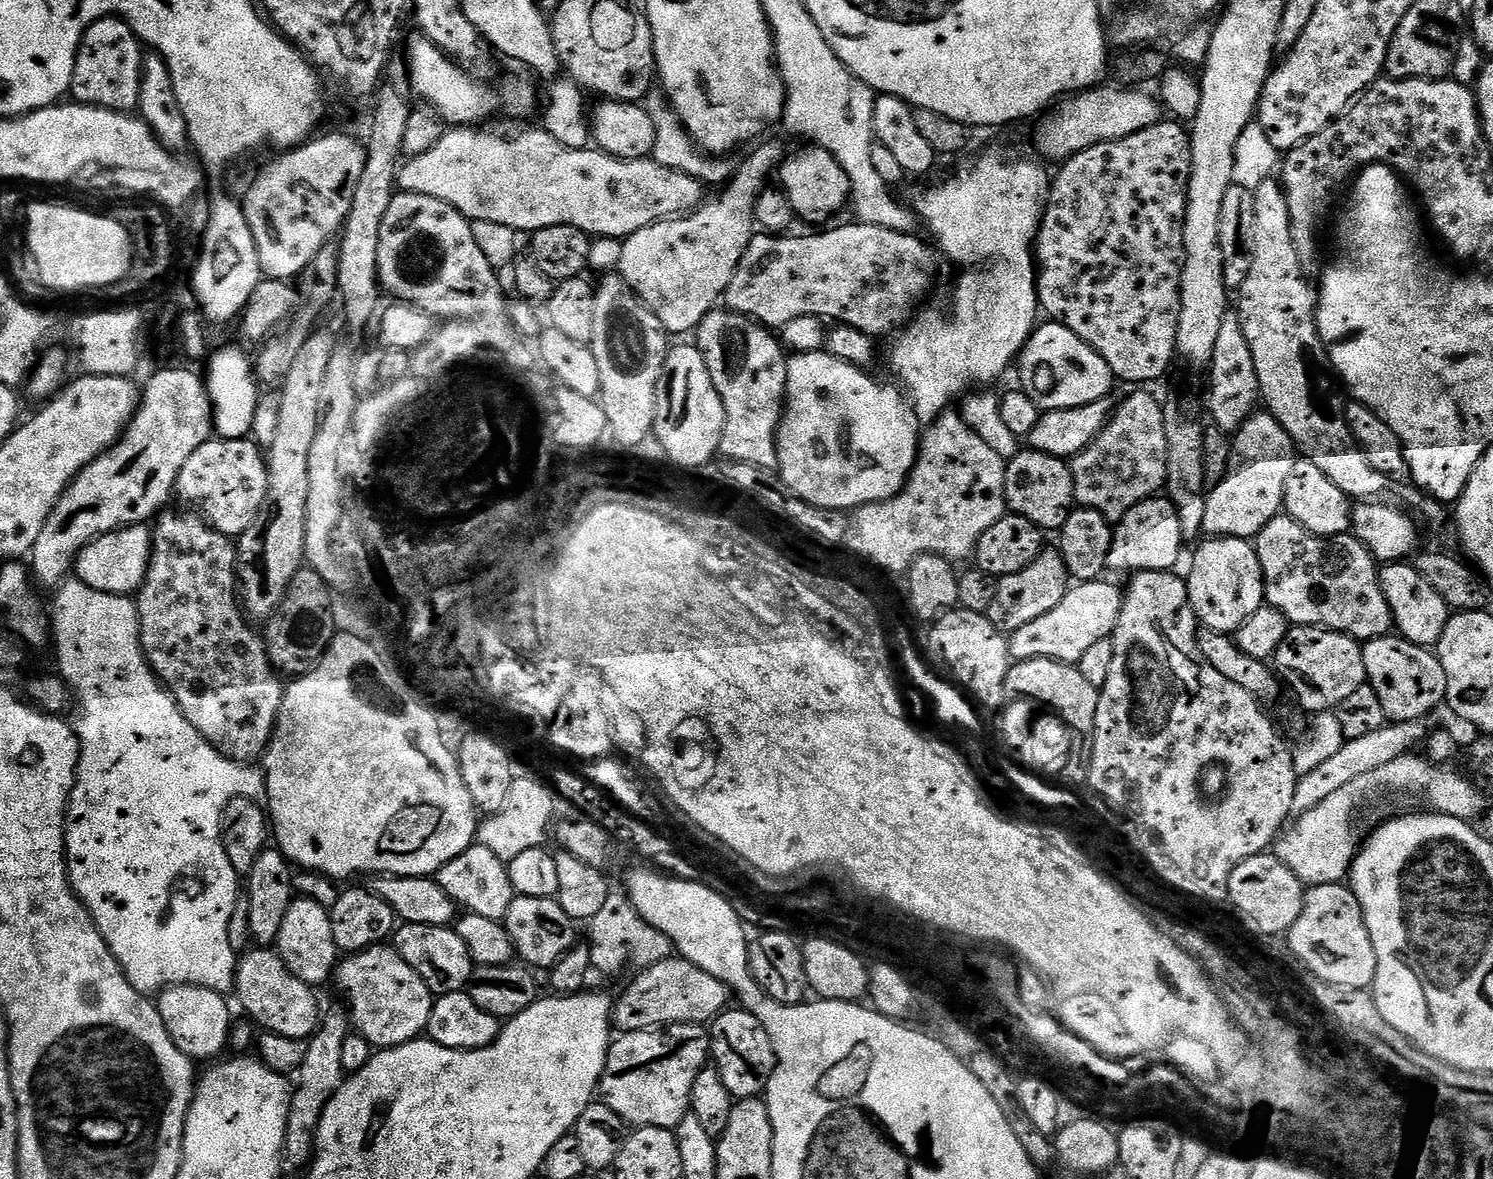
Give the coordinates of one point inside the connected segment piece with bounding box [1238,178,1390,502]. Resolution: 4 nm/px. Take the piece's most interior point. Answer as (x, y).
(1277, 309)

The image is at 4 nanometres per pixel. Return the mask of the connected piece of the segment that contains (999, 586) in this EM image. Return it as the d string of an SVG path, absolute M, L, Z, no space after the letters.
M1045 550L1038 554L1038 558L1034 558L1034 562L1030 562L1030 566L1026 566L1026 570L1018 570L1018 574L997 579L994 602L986 614L998 631L1011 634L1034 622L1034 618L1042 618L1042 614L1054 610L1054 606L1062 602L1069 587L1070 577L1066 570L1066 562L1060 557L1059 551Z

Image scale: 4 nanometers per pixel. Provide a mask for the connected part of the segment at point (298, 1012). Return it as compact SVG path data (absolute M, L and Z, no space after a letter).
M264 946L253 947L253 952L248 952L239 957L236 966L236 986L235 995L240 995L240 1004L253 1016L251 1019L257 1025L261 1024L261 1029L282 1034L286 1038L307 1041L316 1032L322 1023L322 1008L316 1005L316 996L313 989L306 982L302 982L282 962L282 958L275 951Z

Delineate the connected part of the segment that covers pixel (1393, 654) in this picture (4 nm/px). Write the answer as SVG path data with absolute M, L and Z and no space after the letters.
M1396 634L1379 636L1363 645L1364 661L1366 662L1367 683L1371 684L1374 694L1382 701L1382 710L1386 710L1389 721L1401 724L1411 720L1424 720L1439 704L1446 700L1446 670L1442 670L1442 662L1436 657L1435 651L1423 648L1401 638Z

